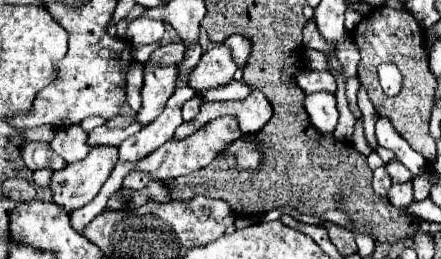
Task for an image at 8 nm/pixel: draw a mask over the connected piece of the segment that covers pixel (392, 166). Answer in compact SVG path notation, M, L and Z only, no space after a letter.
M397 159L385 163L385 169L387 169L387 173L391 175L393 183L403 183L403 181L409 181L409 179L411 179L409 171L407 171L407 169L397 161Z

